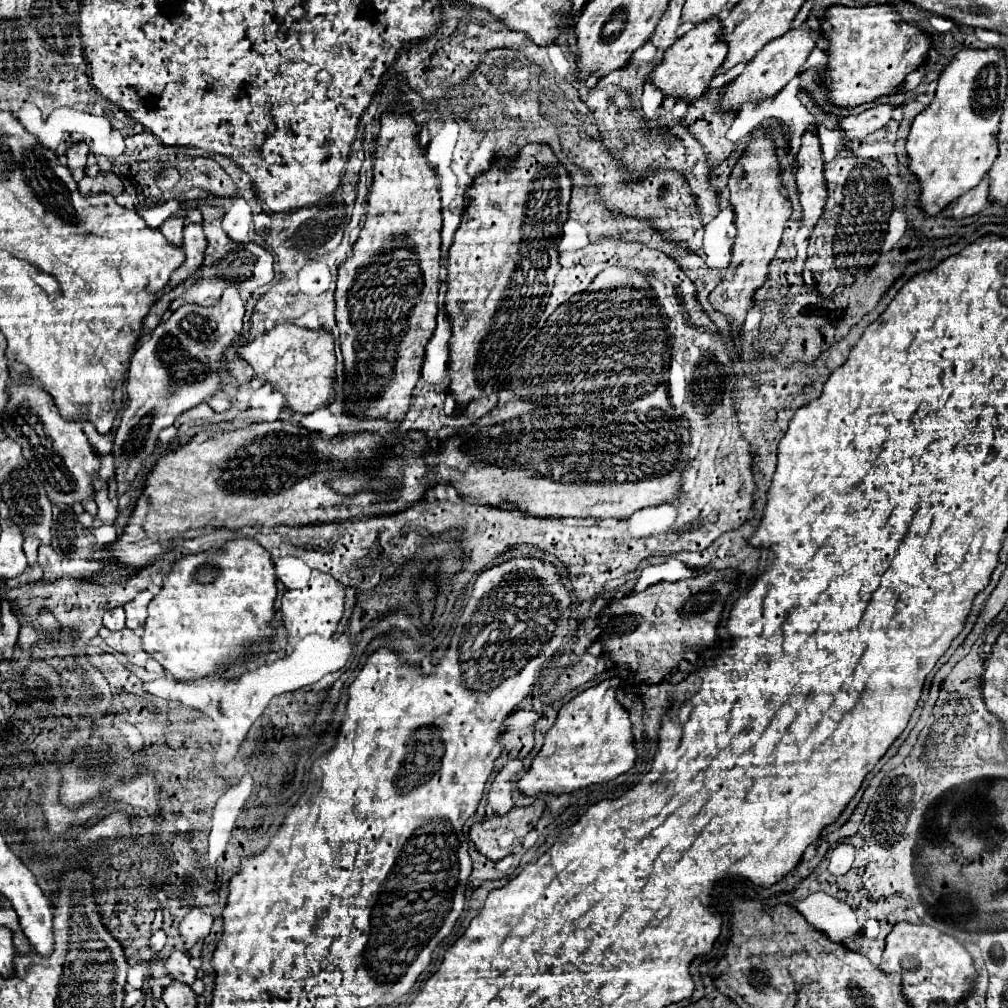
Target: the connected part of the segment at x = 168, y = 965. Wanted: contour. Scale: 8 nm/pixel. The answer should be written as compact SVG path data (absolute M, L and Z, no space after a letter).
M183 951L171 953L165 961L165 969L167 969L169 977L173 977L175 981L181 981L185 985L193 985L193 981L197 979L197 969L191 965L189 955Z

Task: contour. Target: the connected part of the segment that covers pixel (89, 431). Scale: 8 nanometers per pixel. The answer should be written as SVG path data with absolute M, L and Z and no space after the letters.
M85 423L85 425L83 425L83 431L85 431L89 443L95 445L101 455L107 455L107 453L111 451L111 445L113 445L113 435L111 435L111 433L109 433L109 435L99 435L99 433L95 431L95 427L91 427L91 423Z

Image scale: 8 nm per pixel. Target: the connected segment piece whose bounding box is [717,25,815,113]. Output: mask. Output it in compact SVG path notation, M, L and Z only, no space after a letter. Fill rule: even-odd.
M803 25L801 29L793 29L793 31L787 31L783 37L779 39L773 39L771 43L767 43L749 63L747 67L743 69L743 73L739 77L735 77L727 87L725 87L725 93L723 93L723 99L721 99L721 105L717 111L733 111L733 113L739 113L741 107L749 101L765 101L767 97L775 97L801 69L801 65L807 61L811 49L815 47L815 41L811 39L809 31L807 31L807 25Z

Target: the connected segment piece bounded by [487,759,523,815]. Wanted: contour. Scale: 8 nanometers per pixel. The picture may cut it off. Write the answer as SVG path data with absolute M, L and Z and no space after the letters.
M509 759L509 763L495 775L487 801L491 805L491 811L495 815L505 815L511 807L511 791L515 787L515 781L519 777L519 773L523 771L523 761L521 759Z

